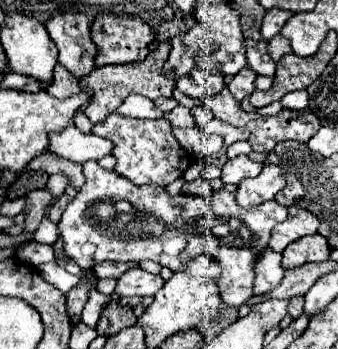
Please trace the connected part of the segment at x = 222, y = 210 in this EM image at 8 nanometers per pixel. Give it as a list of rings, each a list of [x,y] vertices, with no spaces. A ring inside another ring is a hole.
[[[96,161],[82,163],[82,169],[84,169],[86,183],[82,185],[82,189],[78,191],[74,201],[66,207],[66,211],[58,223],[58,231],[64,239],[64,249],[76,261],[78,267],[92,269],[96,263],[100,263],[104,259],[120,257],[120,261],[134,261],[134,263],[152,259],[164,267],[170,267],[172,271],[184,271],[188,261],[196,259],[202,253],[210,253],[220,263],[222,273],[216,279],[216,285],[220,289],[218,293],[220,293],[222,301],[228,307],[240,307],[254,295],[252,285],[254,285],[254,277],[256,277],[256,273],[254,273],[256,257],[260,257],[260,253],[264,253],[264,249],[268,247],[270,229],[274,229],[278,223],[282,223],[286,219],[288,207],[278,205],[278,201],[272,199],[262,205],[244,209],[244,207],[236,205],[232,193],[222,191],[222,189],[216,193],[210,193],[210,195],[170,197],[158,185],[138,187],[138,185],[130,183],[128,179],[120,177],[118,173],[102,169]],[[220,225],[228,227],[226,235],[216,233],[216,227],[220,227]]]

